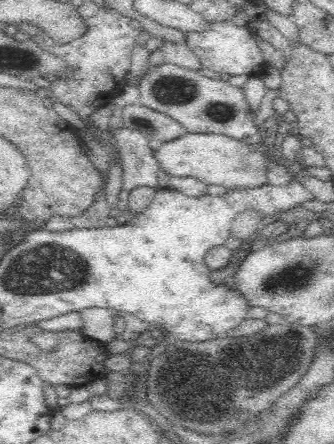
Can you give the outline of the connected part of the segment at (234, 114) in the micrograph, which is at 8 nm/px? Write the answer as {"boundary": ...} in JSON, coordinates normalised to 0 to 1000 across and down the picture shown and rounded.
{"boundary":[[[488,137],[473,149],[455,144],[422,176],[413,200],[419,236],[509,261],[569,300],[665,302],[725,322],[766,327],[781,313],[728,198],[698,196],[677,173],[662,180],[623,178],[587,158]]]}

